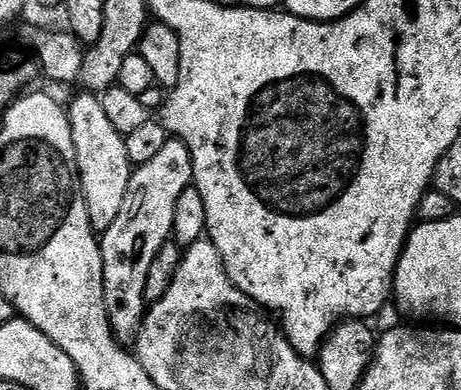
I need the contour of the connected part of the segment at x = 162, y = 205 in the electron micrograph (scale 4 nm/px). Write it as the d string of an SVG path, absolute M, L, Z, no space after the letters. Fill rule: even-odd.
M167 138L160 154L155 154L151 160L137 165L130 173L128 194L124 194L124 207L116 222L108 226L108 230L101 233L102 261L104 262L104 302L108 310L108 322L112 334L123 346L134 346L138 343L138 335L142 329L142 320L146 317L148 303L145 300L145 286L147 285L148 270L152 262L165 244L171 243L174 234L174 211L176 201L184 190L191 187L194 178L192 170L192 154L182 140Z

